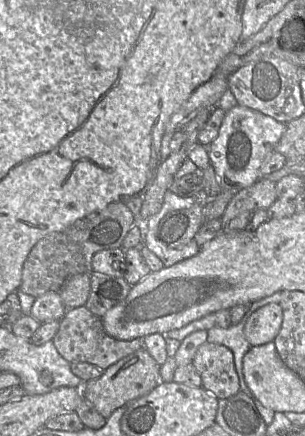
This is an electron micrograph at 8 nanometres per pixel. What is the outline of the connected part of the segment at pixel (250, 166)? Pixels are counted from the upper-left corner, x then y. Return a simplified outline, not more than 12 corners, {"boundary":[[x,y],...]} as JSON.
{"boundary":[[238,104],[208,146],[222,189],[260,178],[286,124]]}

